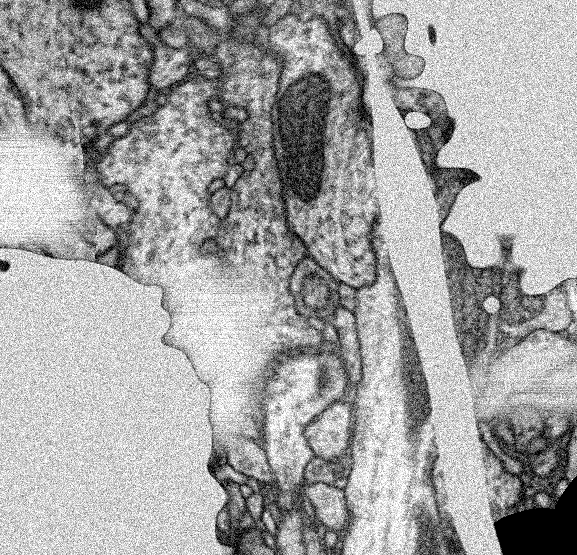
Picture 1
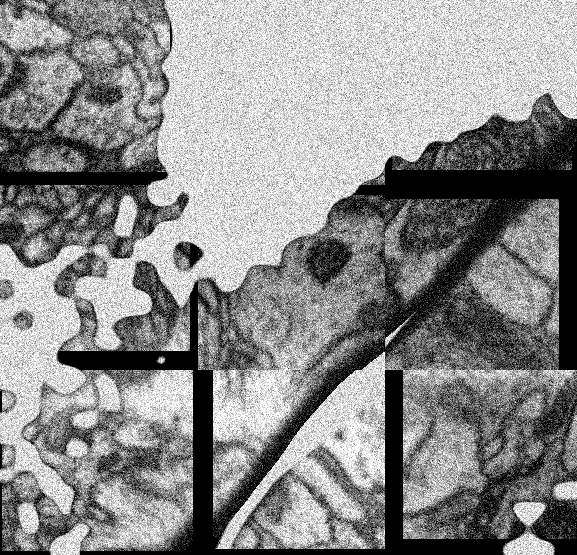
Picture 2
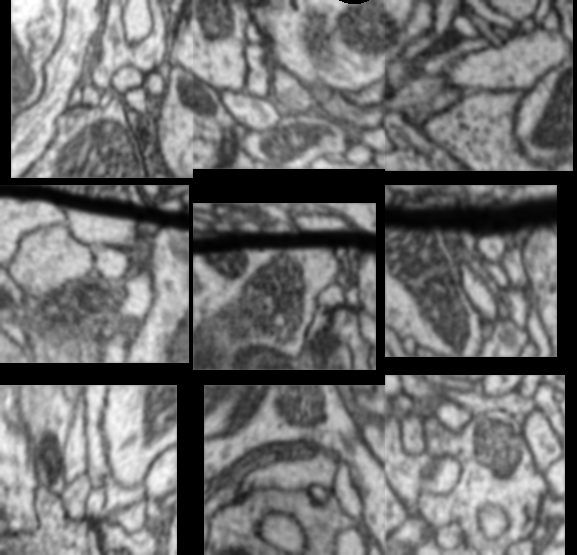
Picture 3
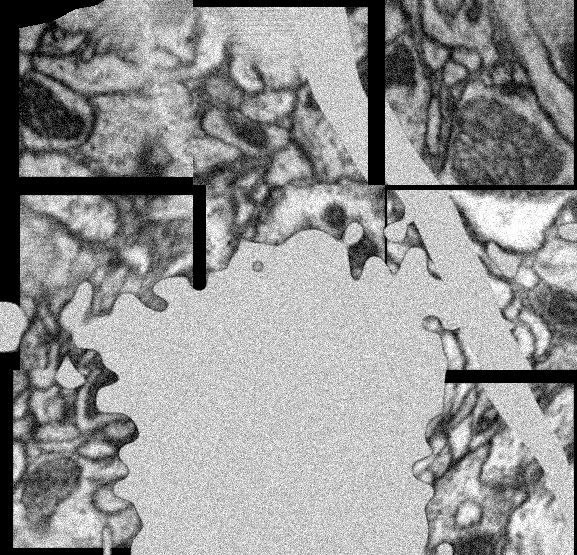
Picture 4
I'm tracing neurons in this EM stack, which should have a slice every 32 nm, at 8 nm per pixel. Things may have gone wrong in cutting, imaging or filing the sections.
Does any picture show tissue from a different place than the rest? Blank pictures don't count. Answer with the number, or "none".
1

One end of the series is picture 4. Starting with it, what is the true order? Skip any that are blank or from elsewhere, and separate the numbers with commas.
4, 3, 2

